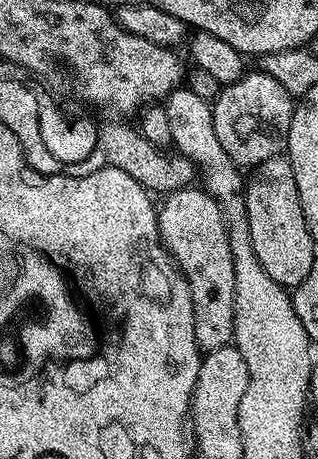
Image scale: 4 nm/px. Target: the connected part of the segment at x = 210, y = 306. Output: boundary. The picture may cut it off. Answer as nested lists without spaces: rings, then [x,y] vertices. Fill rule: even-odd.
[[[197,185],[182,187],[179,191],[166,194],[164,199],[165,204],[160,204],[157,213],[157,234],[162,248],[177,262],[176,270],[184,275],[191,289],[197,344],[205,353],[230,346],[235,321],[235,261],[231,257],[231,241],[223,209],[215,197]]]

